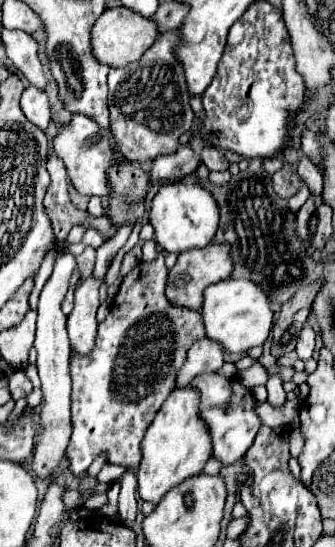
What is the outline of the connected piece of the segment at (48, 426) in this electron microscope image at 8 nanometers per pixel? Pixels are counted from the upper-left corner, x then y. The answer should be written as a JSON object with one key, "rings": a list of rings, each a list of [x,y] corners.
{"rings":[[[65,252],[55,258],[55,268],[51,278],[47,280],[41,298],[39,298],[39,318],[37,318],[37,338],[35,338],[35,348],[37,348],[37,368],[39,368],[39,378],[41,378],[41,388],[43,388],[43,408],[41,408],[41,424],[43,430],[39,434],[39,444],[35,450],[35,460],[33,468],[39,478],[53,476],[57,464],[65,456],[65,448],[69,442],[71,434],[71,420],[69,420],[69,408],[71,408],[71,376],[69,376],[69,338],[67,338],[67,316],[61,312],[61,302],[65,298],[67,286],[71,272],[75,268],[75,256],[71,252]]]}

